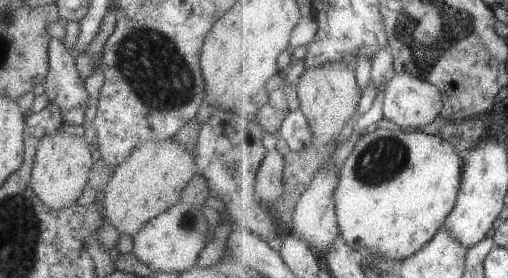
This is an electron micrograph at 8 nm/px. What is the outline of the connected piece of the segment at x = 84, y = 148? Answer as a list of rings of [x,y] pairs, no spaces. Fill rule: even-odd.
[[[58,130],[42,136],[33,157],[30,183],[43,206],[59,210],[74,204],[80,197],[93,164],[90,148],[92,147],[86,143],[84,136],[75,136],[71,131]]]

